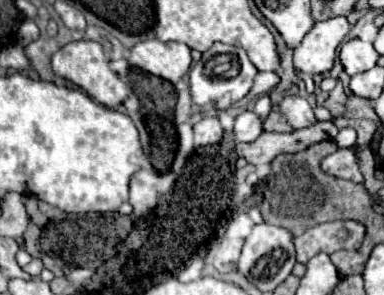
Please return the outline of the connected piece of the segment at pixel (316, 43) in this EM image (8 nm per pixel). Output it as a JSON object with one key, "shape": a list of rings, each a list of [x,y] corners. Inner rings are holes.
{"shape":[[[333,16],[323,22],[315,22],[295,50],[295,66],[305,74],[323,74],[333,68],[335,52],[341,40],[351,30],[345,16]]]}

